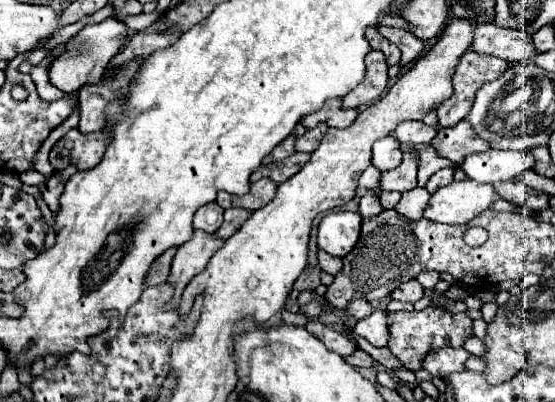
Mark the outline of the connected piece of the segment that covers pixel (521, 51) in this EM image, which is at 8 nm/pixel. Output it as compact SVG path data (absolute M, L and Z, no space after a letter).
M479 24L471 42L471 50L503 58L507 62L529 62L535 54L533 40L517 28L501 28L497 24Z

